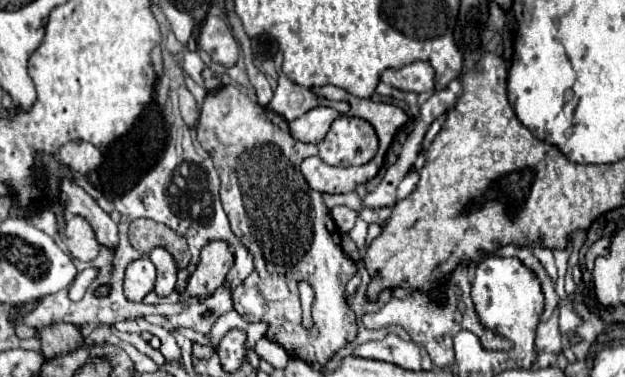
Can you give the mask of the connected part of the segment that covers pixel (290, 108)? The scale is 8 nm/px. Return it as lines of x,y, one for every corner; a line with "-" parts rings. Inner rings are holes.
277,51
273,59
275,59
275,69
279,73
279,85
275,89
273,99
269,101
267,109
283,115
287,121
293,121
293,119
301,117
303,113
307,113
309,109
315,109
315,107
321,107
321,105
333,107
343,115
349,111
349,103
329,101
329,99
323,99
323,97
317,97
313,91
309,91
309,89
293,83
291,79
287,79
287,75
283,75
283,71
281,71
281,63
283,63
281,51

